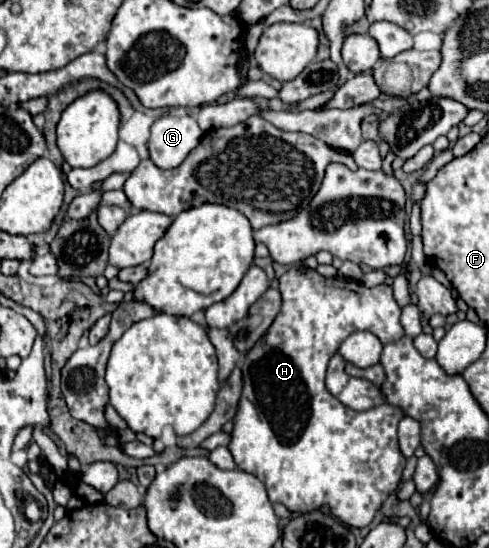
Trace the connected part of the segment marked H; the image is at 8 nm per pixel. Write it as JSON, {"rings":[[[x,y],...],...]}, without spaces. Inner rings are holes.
{"rings":[[[294,267],[294,269],[286,271],[280,277],[280,295],[282,295],[282,307],[280,307],[280,313],[276,315],[276,321],[266,331],[262,343],[258,343],[258,347],[254,347],[254,351],[250,351],[244,357],[244,367],[242,367],[242,373],[244,373],[242,407],[240,407],[240,411],[236,415],[236,425],[232,429],[232,441],[230,441],[228,449],[230,449],[230,453],[232,453],[232,457],[234,457],[236,465],[238,465],[238,469],[242,469],[246,473],[252,473],[258,479],[264,479],[264,485],[266,485],[266,491],[268,491],[268,497],[270,497],[272,503],[282,503],[292,513],[308,513],[312,509],[318,509],[320,505],[328,505],[330,507],[330,515],[334,519],[338,519],[340,523],[344,523],[348,527],[356,527],[356,529],[368,527],[372,523],[372,519],[376,517],[376,513],[380,511],[382,503],[398,489],[398,483],[400,483],[400,477],[402,477],[402,469],[406,465],[406,459],[402,457],[402,453],[398,449],[398,439],[396,439],[396,427],[398,427],[398,421],[404,417],[404,413],[398,411],[398,407],[392,407],[392,405],[380,405],[380,407],[374,407],[370,411],[352,411],[350,407],[342,405],[326,389],[326,385],[324,385],[324,371],[328,367],[330,357],[338,351],[340,343],[344,339],[348,339],[346,335],[352,335],[356,331],[368,329],[370,333],[378,335],[378,339],[382,343],[392,343],[392,341],[402,339],[404,337],[404,327],[400,323],[400,307],[398,307],[398,303],[392,297],[392,287],[390,285],[378,285],[378,287],[368,289],[368,287],[362,287],[360,283],[356,283],[356,281],[346,281],[342,277],[334,277],[334,279],[320,277],[310,267],[306,267],[304,271],[300,271],[300,267]]]}

